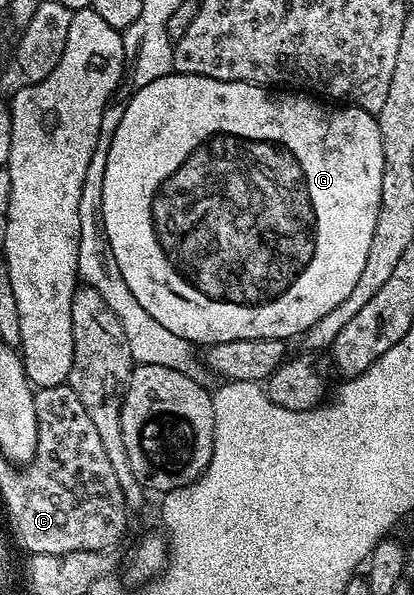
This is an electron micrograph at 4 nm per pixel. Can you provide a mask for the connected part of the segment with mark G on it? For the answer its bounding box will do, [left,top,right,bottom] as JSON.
[102,72,384,346]

